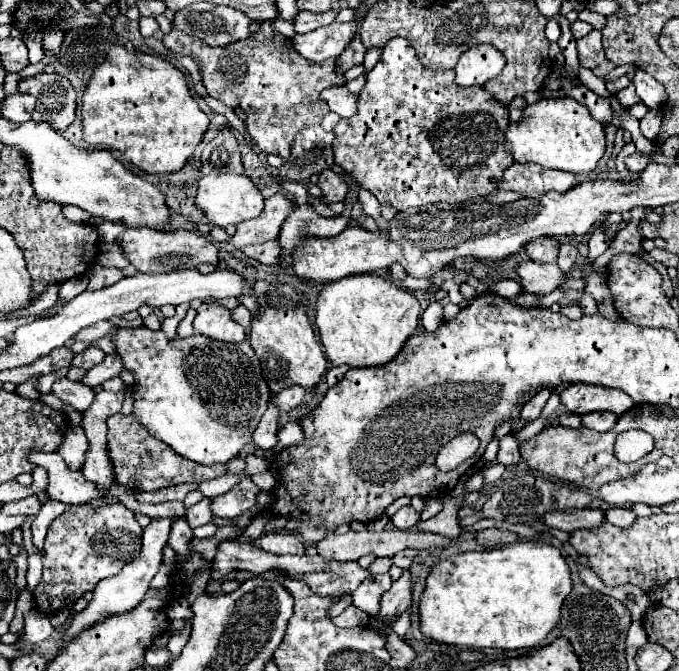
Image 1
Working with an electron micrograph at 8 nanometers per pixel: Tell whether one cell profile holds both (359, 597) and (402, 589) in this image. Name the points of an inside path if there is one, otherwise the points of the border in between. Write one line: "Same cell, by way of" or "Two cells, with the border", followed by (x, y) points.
Two cells, with the border (378, 614), (380, 610), (380, 601), (382, 595), (391, 587), (393, 580)

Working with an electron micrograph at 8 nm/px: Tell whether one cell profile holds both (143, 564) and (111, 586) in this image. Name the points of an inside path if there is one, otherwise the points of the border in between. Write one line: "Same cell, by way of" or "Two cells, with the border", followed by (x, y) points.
Same cell, by way of (127, 580)

